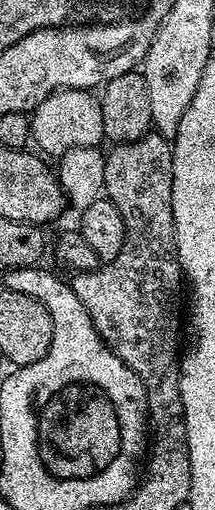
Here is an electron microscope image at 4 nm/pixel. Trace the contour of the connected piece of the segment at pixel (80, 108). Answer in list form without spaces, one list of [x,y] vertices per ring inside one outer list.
[[[58,88],[33,109],[30,130],[32,143],[37,143],[46,157],[60,158],[72,148],[96,148],[105,140],[101,101],[84,88]]]

